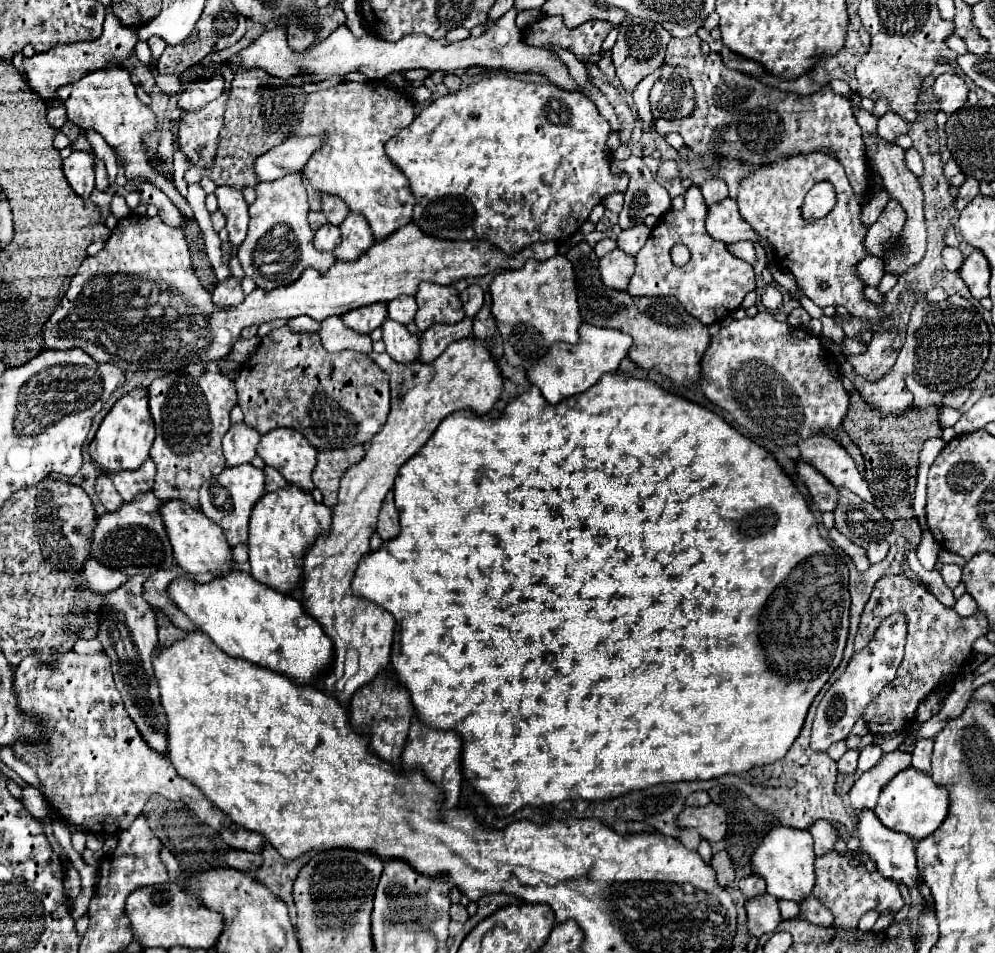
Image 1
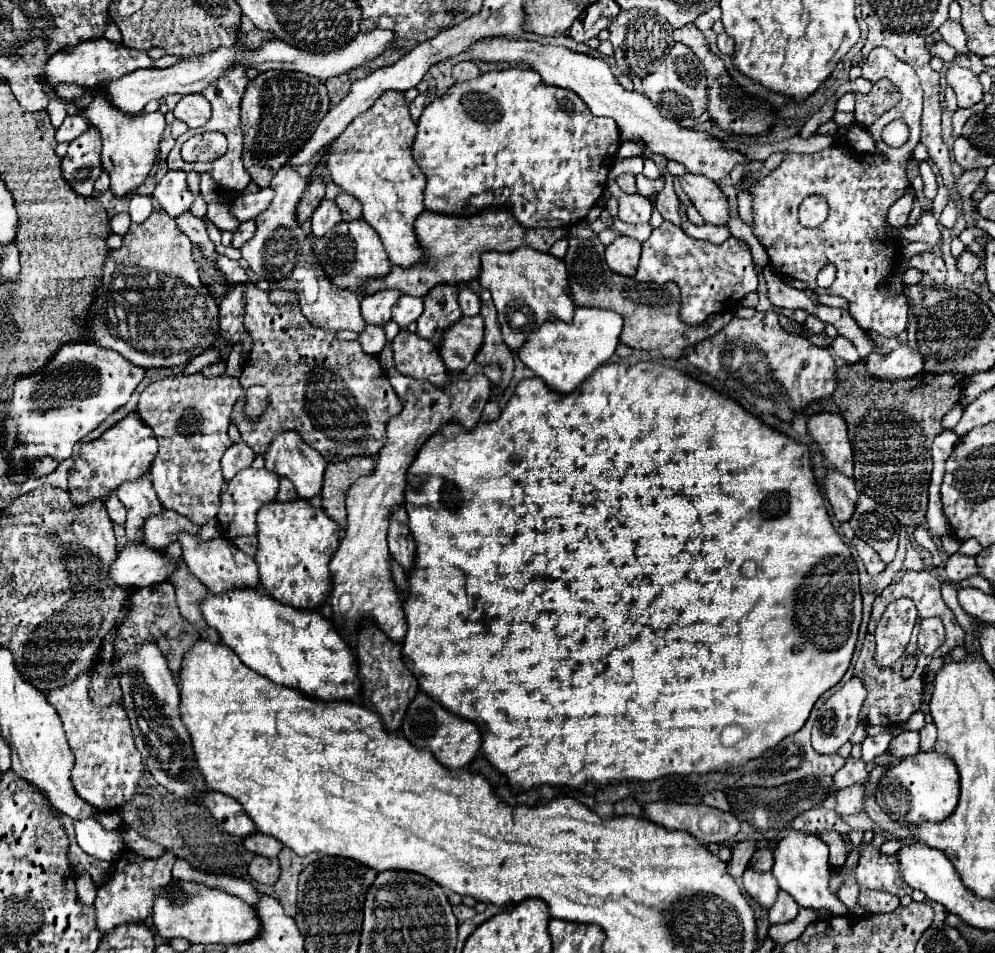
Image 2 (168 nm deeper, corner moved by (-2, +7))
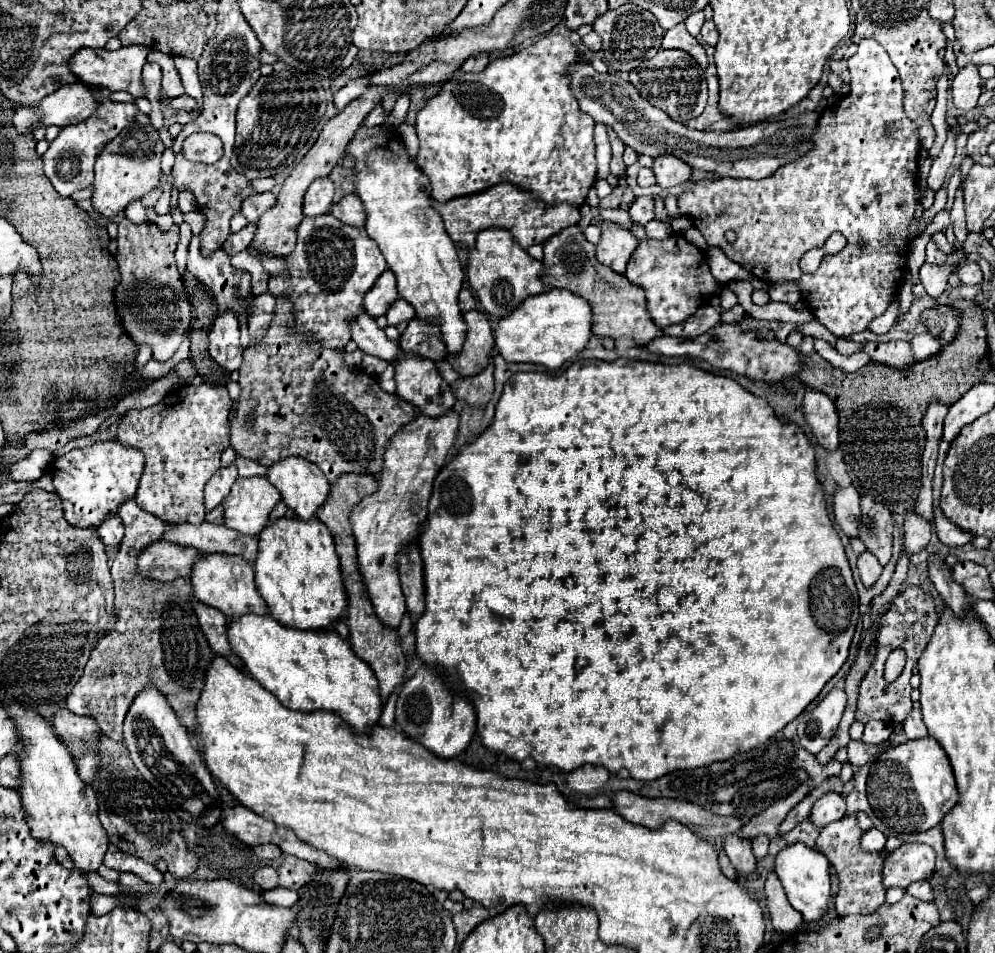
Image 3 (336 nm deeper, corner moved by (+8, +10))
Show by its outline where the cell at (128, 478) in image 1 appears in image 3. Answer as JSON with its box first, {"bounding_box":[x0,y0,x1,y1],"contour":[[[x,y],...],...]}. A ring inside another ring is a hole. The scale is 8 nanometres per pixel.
{"bounding_box":[66,499,214,743],"contour":[[[126,499],[126,503],[118,507],[118,515],[124,521],[126,533],[122,537],[118,555],[112,561],[110,573],[115,588],[114,631],[126,635],[126,641],[98,641],[94,645],[84,667],[84,675],[78,679],[66,699],[66,707],[70,707],[70,711],[76,715],[94,717],[104,735],[124,743],[124,715],[138,691],[142,691],[142,687],[150,681],[168,697],[168,703],[176,711],[182,725],[188,731],[194,731],[194,707],[202,691],[206,665],[214,653],[202,635],[202,629],[198,627],[194,611],[186,599],[192,593],[190,579],[160,583],[140,577],[136,573],[136,553],[160,539],[164,533],[164,523],[156,515],[142,511],[136,499]]]}

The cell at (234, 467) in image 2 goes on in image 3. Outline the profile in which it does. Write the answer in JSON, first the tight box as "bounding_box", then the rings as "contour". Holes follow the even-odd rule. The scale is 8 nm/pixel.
{"bounding_box":[204,463,238,511],"contour":[[[230,463],[228,467],[220,467],[212,479],[206,483],[204,487],[204,503],[206,503],[206,511],[212,511],[214,507],[220,505],[220,501],[230,493],[232,483],[238,477],[238,469],[236,463]]]}

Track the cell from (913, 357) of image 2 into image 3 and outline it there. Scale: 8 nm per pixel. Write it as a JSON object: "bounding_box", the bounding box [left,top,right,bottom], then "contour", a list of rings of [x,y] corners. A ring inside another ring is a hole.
{"bounding_box":[910,333,940,361],"contour":[[[922,333],[922,335],[916,335],[912,341],[910,341],[910,347],[912,347],[912,355],[914,355],[914,361],[924,361],[928,357],[932,357],[934,353],[940,351],[940,339],[928,335],[928,333]]]}

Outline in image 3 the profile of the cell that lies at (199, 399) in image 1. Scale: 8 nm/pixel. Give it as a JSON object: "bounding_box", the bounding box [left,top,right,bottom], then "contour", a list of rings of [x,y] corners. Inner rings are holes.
{"bounding_box":[116,383,232,525],"contour":[[[202,383],[198,387],[182,385],[178,393],[170,395],[158,405],[140,409],[140,411],[126,411],[118,423],[116,439],[124,445],[136,447],[144,453],[144,473],[140,477],[136,501],[142,509],[150,511],[152,515],[160,517],[164,523],[194,523],[200,525],[206,515],[204,507],[204,485],[212,477],[214,471],[220,467],[220,453],[224,445],[230,445],[230,431],[226,425],[226,417],[230,411],[232,399],[224,385],[216,383]]]}

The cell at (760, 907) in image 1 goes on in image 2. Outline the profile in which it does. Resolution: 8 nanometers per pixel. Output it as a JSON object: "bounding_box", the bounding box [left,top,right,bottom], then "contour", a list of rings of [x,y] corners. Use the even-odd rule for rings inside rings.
{"bounding_box":[742,868,780,908],"contour":[[[746,868],[744,876],[742,876],[742,884],[744,884],[744,890],[756,902],[760,902],[764,908],[772,906],[772,900],[776,900],[776,894],[780,890],[776,886],[776,878],[772,878],[772,874],[760,874],[752,868]]]}

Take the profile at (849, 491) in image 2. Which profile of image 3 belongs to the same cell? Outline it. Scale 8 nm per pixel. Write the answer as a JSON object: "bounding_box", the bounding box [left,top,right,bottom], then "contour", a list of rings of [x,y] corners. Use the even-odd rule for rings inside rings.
{"bounding_box":[834,485,860,537],"contour":[[[848,485],[848,487],[836,487],[834,489],[834,521],[840,525],[840,529],[848,537],[858,535],[858,515],[860,515],[860,495],[858,491]]]}

